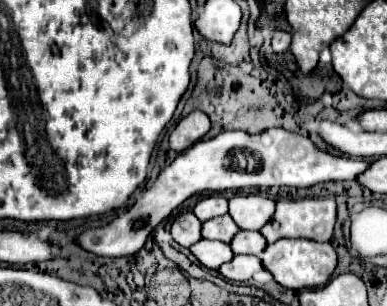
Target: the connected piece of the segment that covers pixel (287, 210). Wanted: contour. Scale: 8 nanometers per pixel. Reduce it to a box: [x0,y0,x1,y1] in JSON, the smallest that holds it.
[261,197,337,243]

